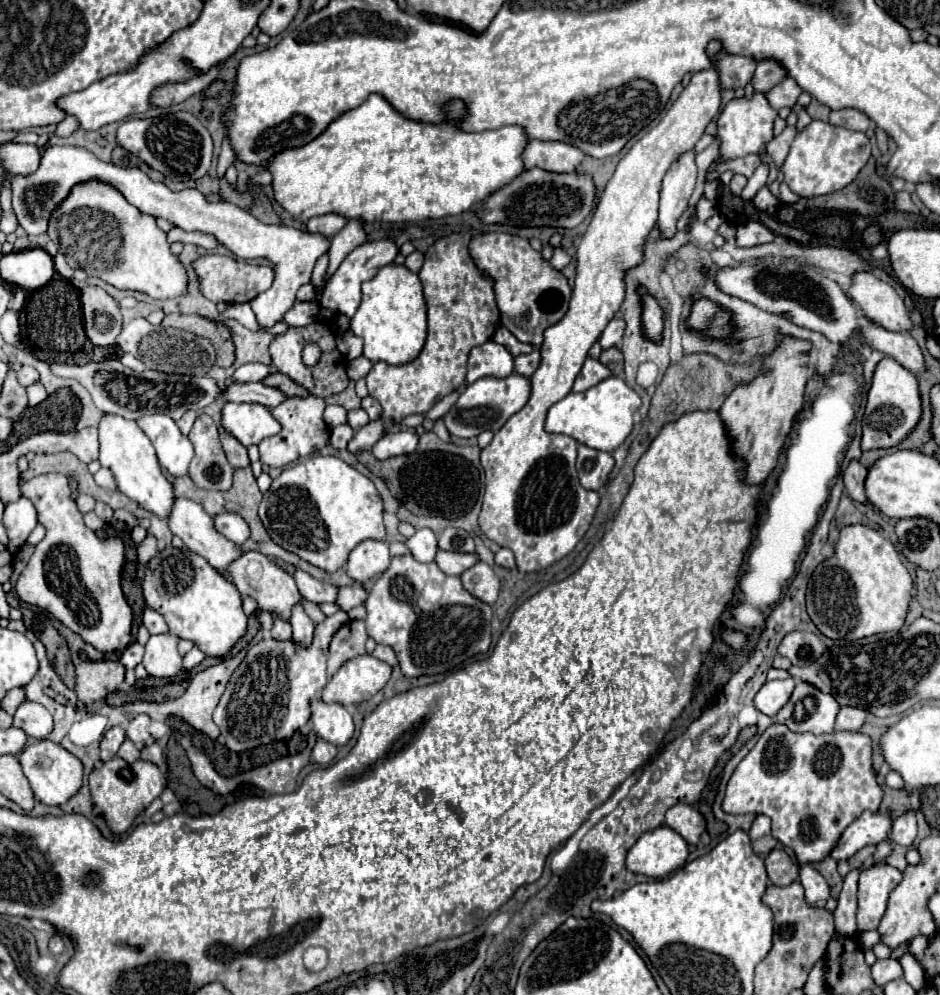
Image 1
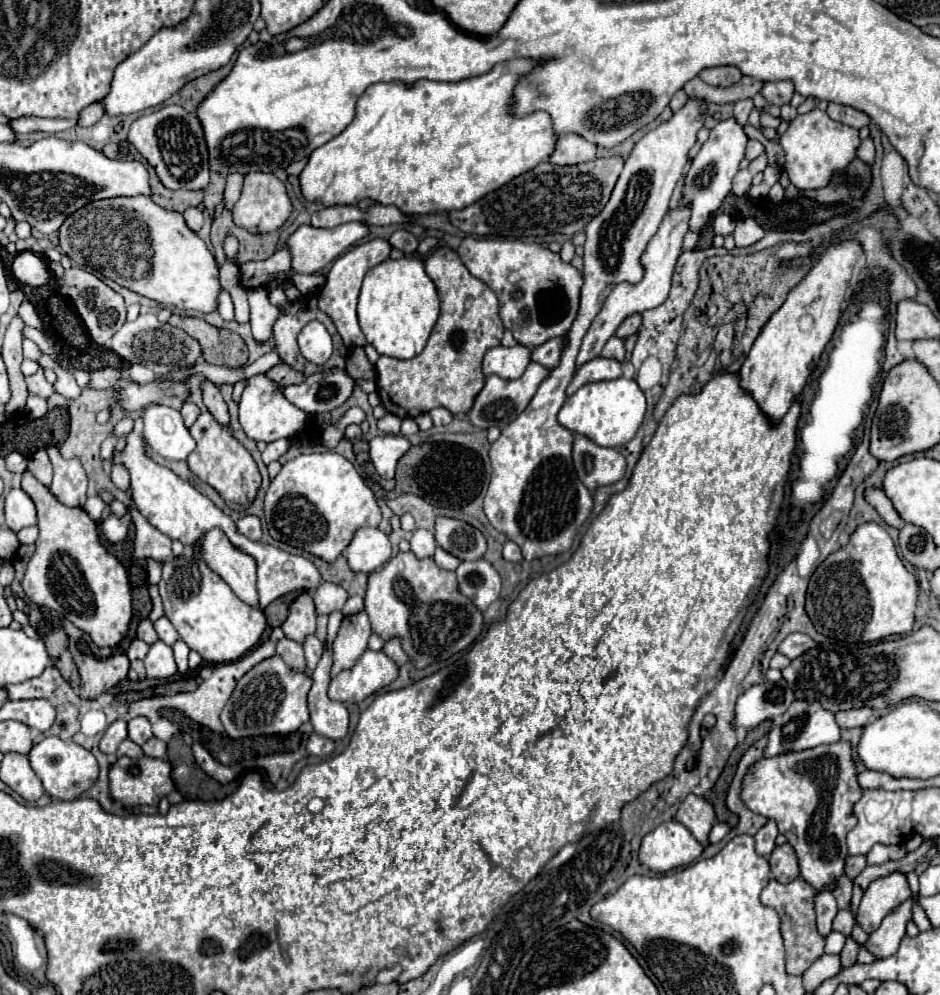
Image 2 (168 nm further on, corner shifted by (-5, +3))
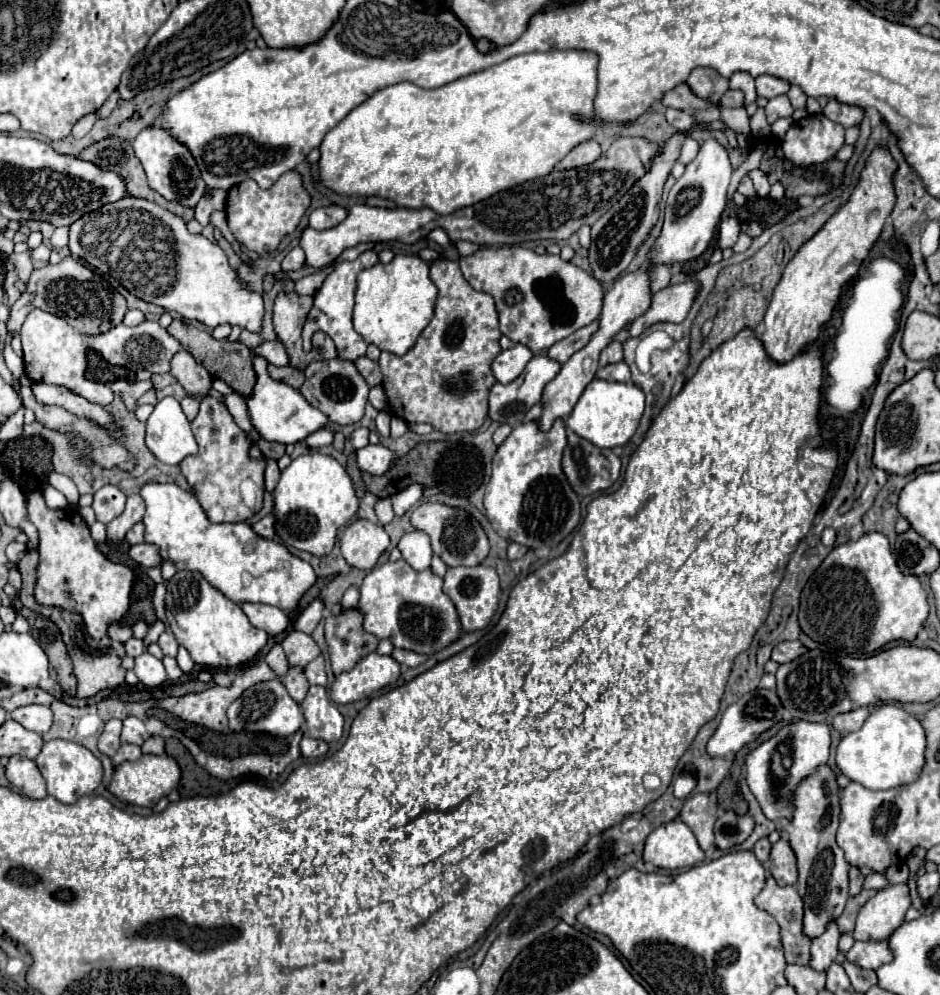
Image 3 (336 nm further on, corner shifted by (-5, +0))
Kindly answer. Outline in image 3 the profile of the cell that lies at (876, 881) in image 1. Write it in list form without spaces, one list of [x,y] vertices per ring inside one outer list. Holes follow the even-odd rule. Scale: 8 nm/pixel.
[[[889,885],[873,895],[859,911],[855,941],[885,941],[905,919],[911,907],[907,885]]]

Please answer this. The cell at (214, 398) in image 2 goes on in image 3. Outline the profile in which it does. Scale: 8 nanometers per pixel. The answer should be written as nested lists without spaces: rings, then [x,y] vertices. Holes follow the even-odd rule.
[[[185,349],[173,355],[169,373],[183,385],[189,395],[207,395],[211,389],[211,375]]]

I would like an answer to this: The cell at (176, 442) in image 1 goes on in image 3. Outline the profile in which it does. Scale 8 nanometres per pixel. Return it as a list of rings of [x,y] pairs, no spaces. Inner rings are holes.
[[[165,397],[155,405],[155,411],[147,419],[147,447],[159,461],[163,461],[167,465],[179,465],[185,457],[197,453],[197,441],[193,437],[191,423],[185,417],[177,399]]]

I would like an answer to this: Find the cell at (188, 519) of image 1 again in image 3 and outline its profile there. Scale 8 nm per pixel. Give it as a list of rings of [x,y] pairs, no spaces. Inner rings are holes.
[[[243,603],[241,607],[243,607],[245,615],[249,617],[249,621],[251,621],[257,629],[263,629],[263,631],[265,631],[267,635],[271,635],[271,637],[283,633],[283,631],[287,629],[287,625],[289,625],[287,615],[285,615],[281,609],[277,609],[277,607],[261,605],[261,603],[257,603],[257,605],[253,605],[253,603]]]

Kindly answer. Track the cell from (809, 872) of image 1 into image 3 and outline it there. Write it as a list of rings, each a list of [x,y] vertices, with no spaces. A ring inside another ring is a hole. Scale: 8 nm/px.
[[[829,923],[825,935],[821,935],[821,939],[813,939],[811,943],[811,959],[809,959],[809,967],[815,969],[815,971],[827,971],[831,961],[837,957],[839,949],[837,949],[837,943],[839,943],[839,929],[837,929],[837,923]]]

